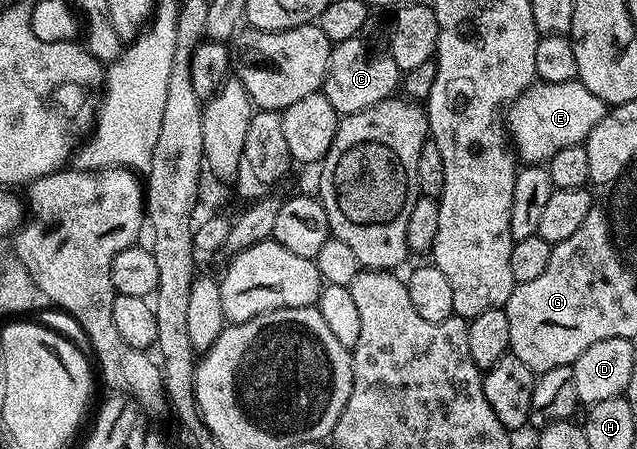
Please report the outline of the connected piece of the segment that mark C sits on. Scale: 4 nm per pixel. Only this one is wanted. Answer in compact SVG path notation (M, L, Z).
M355 36L343 40L332 49L332 57L328 63L328 79L324 81L322 91L340 114L361 112L380 104L393 95L392 90L399 84L402 76L402 69L392 55L375 56L362 41L360 36Z

